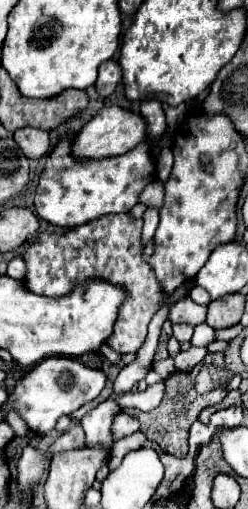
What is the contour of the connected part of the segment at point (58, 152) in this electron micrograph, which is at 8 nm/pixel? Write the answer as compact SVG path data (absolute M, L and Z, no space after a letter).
M76 134L64 136L56 144L52 154L46 158L46 166L40 174L34 198L38 216L50 224L74 228L104 214L130 212L130 208L138 202L138 196L144 190L144 186L150 184L156 174L148 144L138 144L134 150L122 156L84 160L72 154L74 138Z

